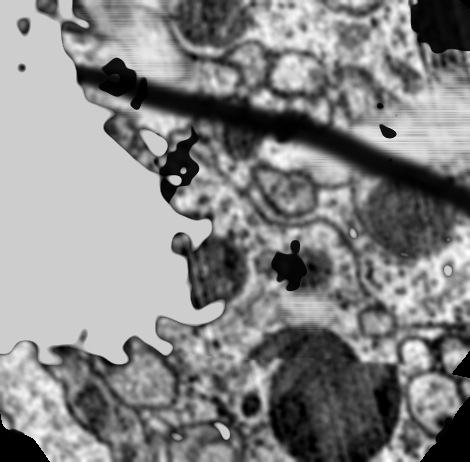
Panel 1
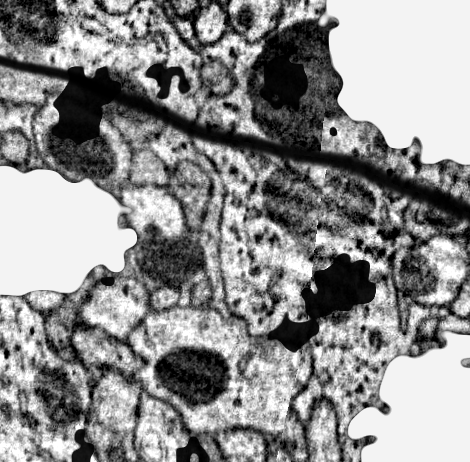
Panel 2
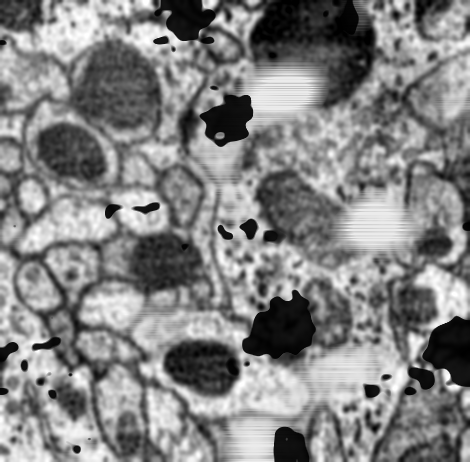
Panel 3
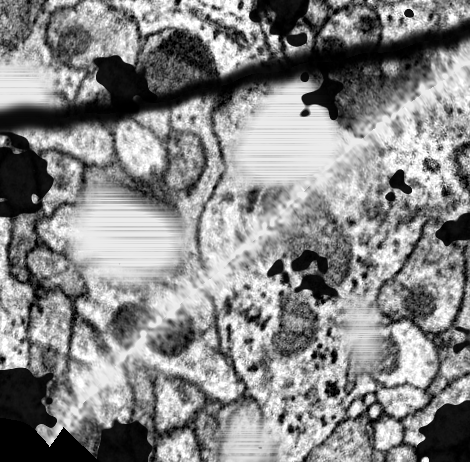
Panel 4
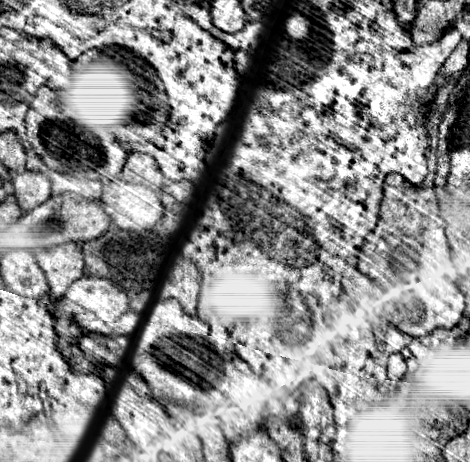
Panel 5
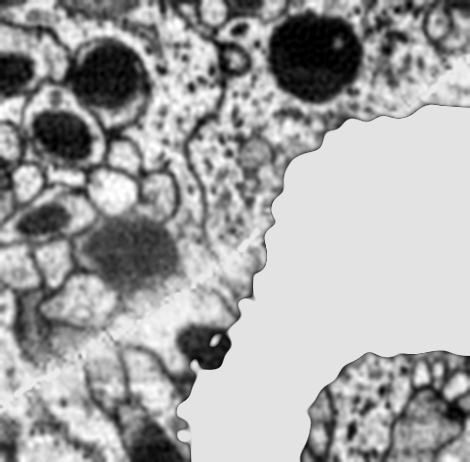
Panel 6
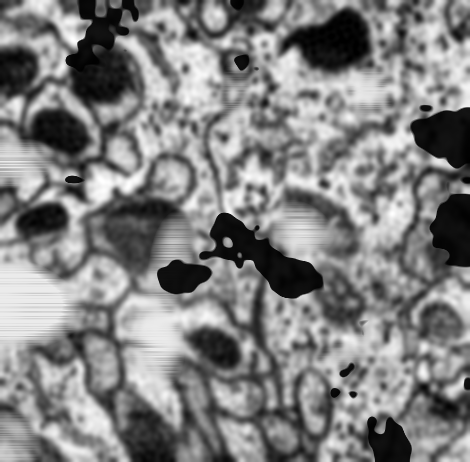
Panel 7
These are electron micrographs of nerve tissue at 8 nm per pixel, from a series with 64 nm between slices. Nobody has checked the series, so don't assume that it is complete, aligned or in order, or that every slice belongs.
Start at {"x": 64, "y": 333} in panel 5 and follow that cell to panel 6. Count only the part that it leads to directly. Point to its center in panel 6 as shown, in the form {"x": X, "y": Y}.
{"x": 33, "y": 330}

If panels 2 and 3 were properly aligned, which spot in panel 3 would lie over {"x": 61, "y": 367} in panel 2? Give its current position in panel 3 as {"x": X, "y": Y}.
{"x": 70, "y": 368}

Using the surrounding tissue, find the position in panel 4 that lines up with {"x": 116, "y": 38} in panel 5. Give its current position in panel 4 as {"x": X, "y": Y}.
{"x": 191, "y": 25}

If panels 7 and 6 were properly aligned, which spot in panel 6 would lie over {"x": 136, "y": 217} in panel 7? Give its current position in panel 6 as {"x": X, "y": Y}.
{"x": 118, "y": 233}

